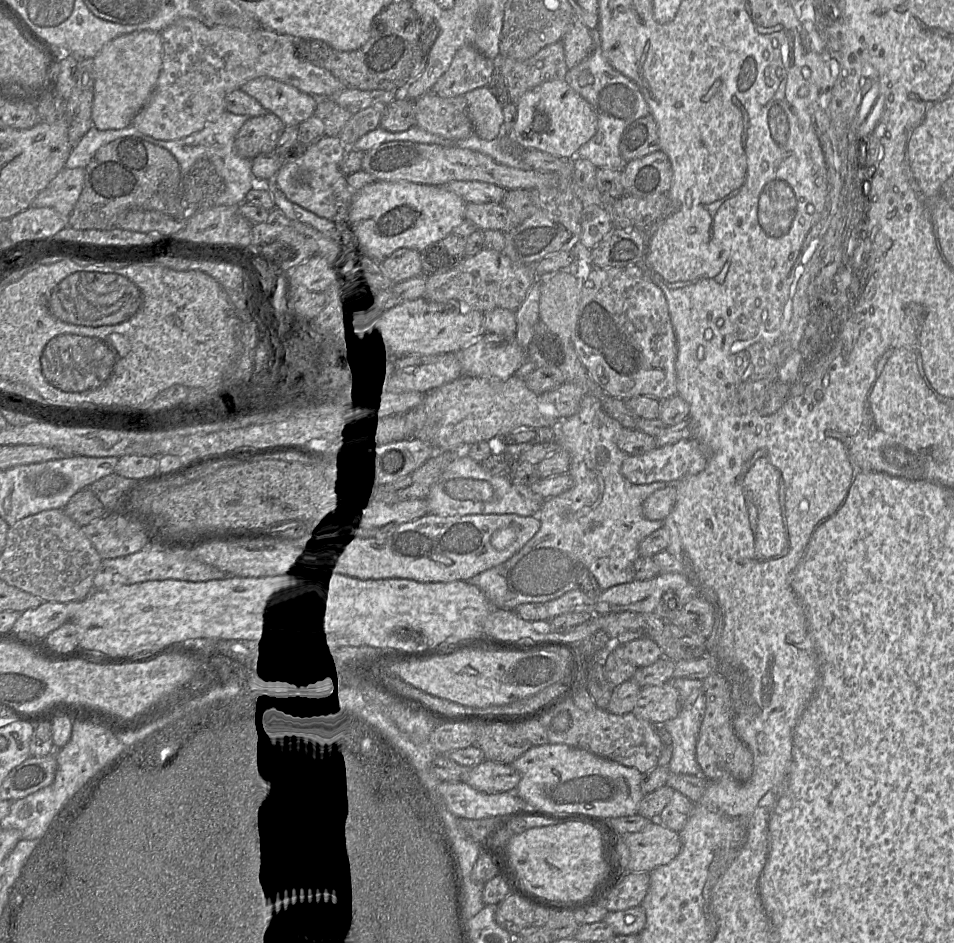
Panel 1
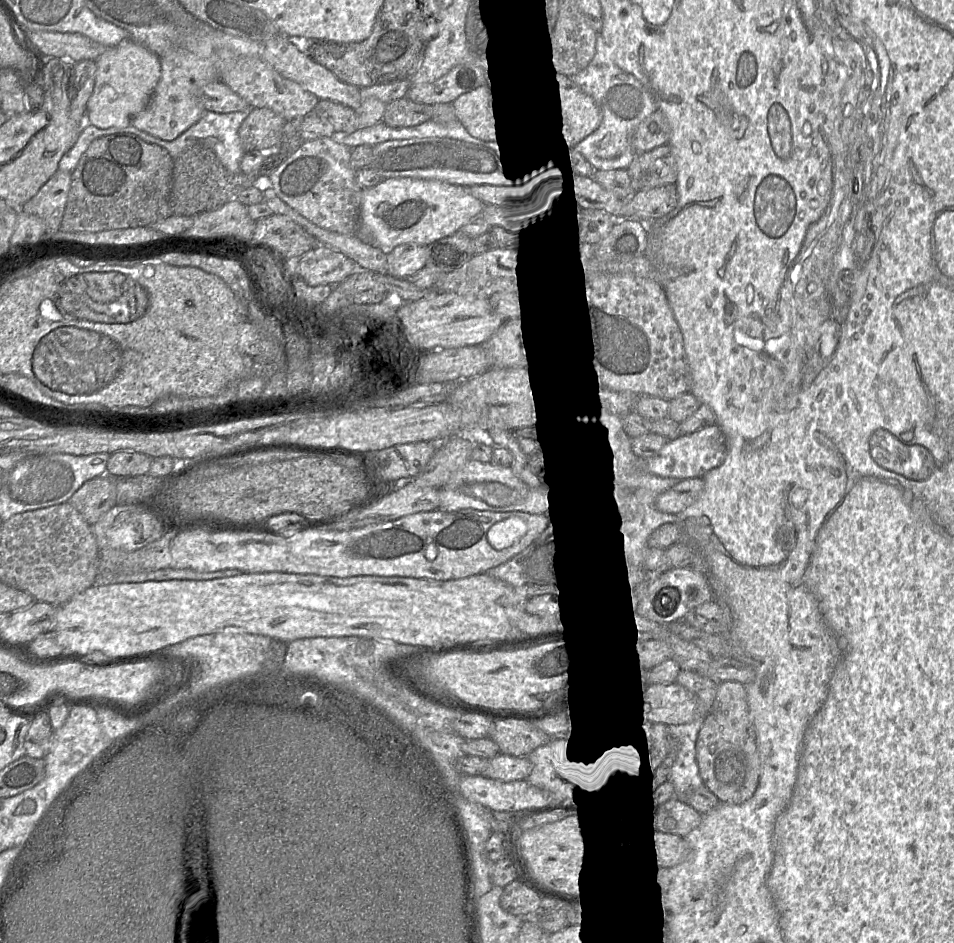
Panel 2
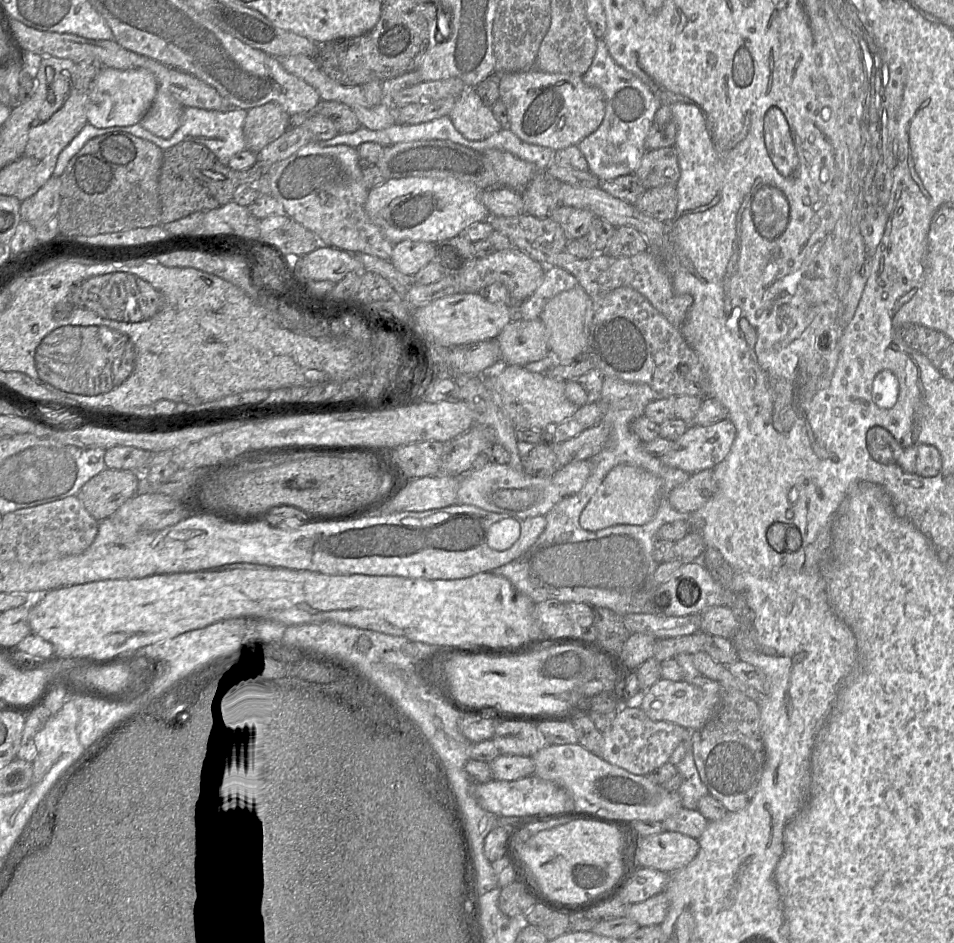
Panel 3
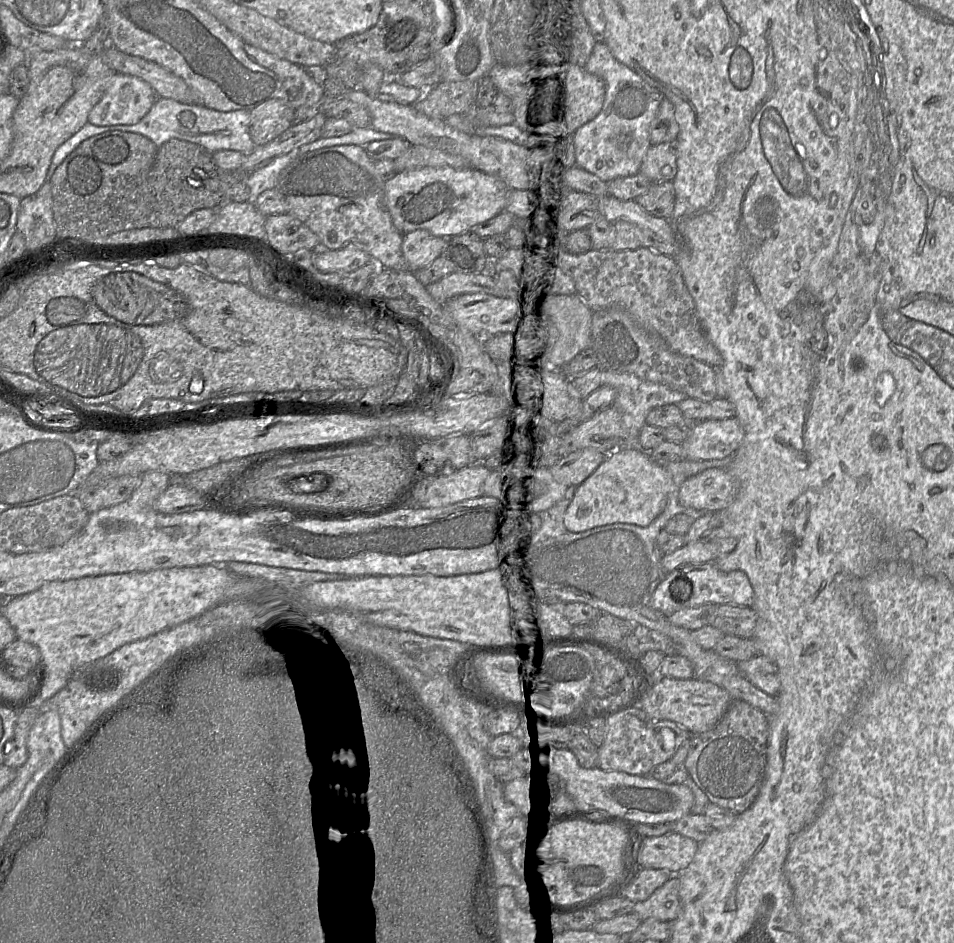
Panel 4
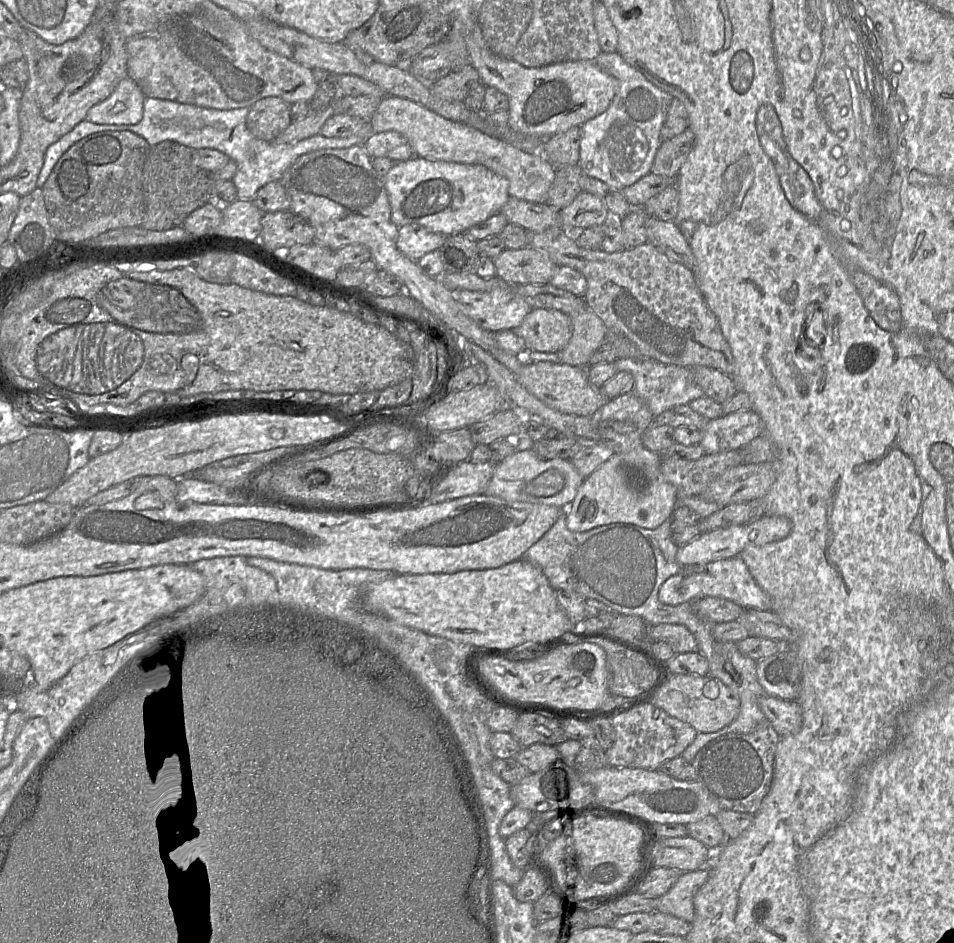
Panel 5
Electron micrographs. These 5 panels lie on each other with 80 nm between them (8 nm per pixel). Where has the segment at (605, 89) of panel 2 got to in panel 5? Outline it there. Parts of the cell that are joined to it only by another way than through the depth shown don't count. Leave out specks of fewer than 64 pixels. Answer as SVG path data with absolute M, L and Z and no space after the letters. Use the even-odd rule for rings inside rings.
M601 51L594 61L601 70L618 81L618 90L606 111L580 126L578 164L583 175L623 190L651 172L662 143L661 129L673 96L628 64L617 51Z

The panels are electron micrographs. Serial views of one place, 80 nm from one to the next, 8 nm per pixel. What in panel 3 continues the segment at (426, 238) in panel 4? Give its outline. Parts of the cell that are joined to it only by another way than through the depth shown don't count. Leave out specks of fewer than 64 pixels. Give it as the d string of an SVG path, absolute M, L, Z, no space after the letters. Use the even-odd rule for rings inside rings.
M403 240L394 245L390 261L401 273L415 275L432 261L434 255L434 243Z

